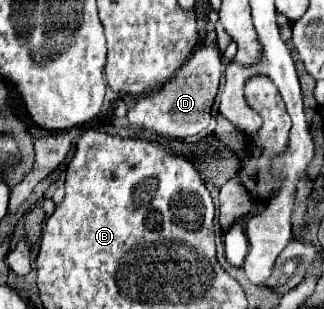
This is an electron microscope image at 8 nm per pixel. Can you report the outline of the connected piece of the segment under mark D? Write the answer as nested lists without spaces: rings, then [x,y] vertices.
[[[198,46],[188,62],[170,78],[170,82],[160,92],[140,98],[136,106],[128,110],[128,120],[146,132],[154,132],[170,140],[182,140],[202,132],[210,124],[210,108],[214,104],[222,72],[224,66],[218,50]]]

